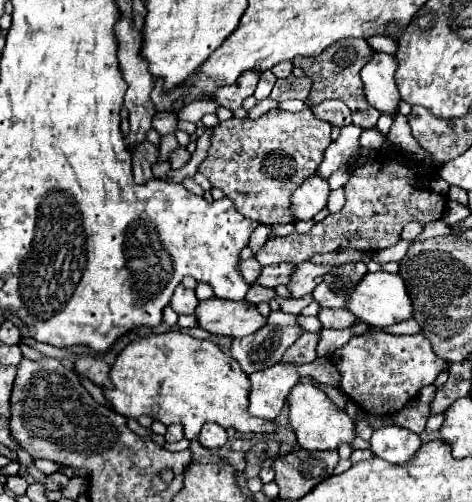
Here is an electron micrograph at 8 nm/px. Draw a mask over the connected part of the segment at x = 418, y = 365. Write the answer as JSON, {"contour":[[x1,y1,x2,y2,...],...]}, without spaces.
{"contour":[[368,328,364,334,352,336,330,356,330,362,340,372,338,388,372,416,396,414,422,386,432,384,436,376,448,368,448,364,434,354,424,334,398,336,388,334,382,328]]}

